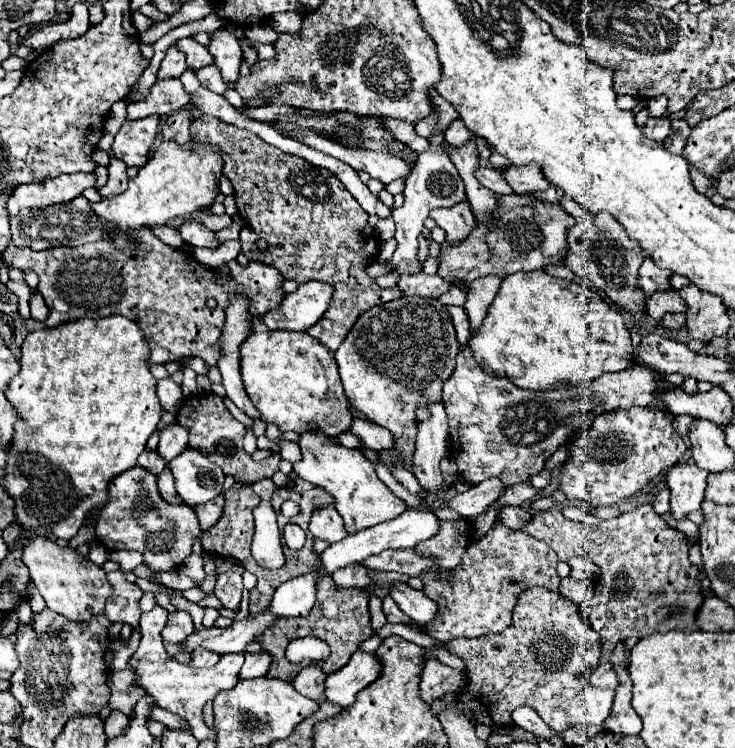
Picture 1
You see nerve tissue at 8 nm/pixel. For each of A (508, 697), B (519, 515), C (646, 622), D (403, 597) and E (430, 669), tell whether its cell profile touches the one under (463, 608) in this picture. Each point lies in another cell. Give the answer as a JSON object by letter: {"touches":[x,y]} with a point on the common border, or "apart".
{"A":{"touches":[510,619]},"B":{"touches":[508,525]},"C":{"touches":[542,541]},"D":{"touches":[435,603]},"E":"apart"}

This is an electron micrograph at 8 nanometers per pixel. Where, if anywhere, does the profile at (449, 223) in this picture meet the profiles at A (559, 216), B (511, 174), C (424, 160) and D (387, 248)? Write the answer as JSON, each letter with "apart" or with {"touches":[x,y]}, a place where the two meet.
{"A":{"touches":[463,238]},"B":"apart","C":{"touches":[446,207]},"D":"apart"}

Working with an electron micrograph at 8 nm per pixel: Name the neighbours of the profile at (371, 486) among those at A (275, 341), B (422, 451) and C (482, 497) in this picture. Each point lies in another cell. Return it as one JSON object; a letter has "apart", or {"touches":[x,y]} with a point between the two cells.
{"A":{"touches":[319,429]},"B":"apart","C":"apart"}

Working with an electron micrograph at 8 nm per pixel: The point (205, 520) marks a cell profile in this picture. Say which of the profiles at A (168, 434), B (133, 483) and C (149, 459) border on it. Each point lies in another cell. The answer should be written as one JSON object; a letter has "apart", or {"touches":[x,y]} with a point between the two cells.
{"A":"apart","B":{"touches":[197,519]},"C":"apart"}

